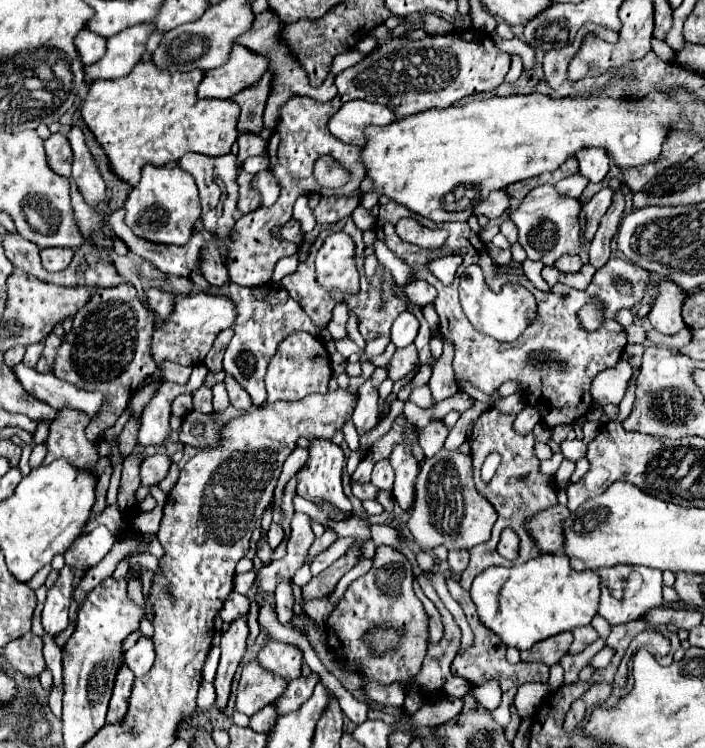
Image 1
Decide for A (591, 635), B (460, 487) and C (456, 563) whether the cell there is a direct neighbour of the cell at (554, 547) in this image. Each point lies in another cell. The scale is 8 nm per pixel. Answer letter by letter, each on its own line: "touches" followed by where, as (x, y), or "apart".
A: apart
B: apart
C: apart

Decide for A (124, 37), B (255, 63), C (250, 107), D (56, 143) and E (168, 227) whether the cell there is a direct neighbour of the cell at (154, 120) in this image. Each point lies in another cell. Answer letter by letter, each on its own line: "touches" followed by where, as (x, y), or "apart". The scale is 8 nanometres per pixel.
A: touches (119, 77)
B: touches (208, 97)
C: touches (238, 116)
D: apart
E: touches (154, 165)

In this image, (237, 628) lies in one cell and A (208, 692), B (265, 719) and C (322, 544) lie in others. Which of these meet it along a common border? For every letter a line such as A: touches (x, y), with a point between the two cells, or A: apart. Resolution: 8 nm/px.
A: touches (216, 694)
B: apart
C: apart

